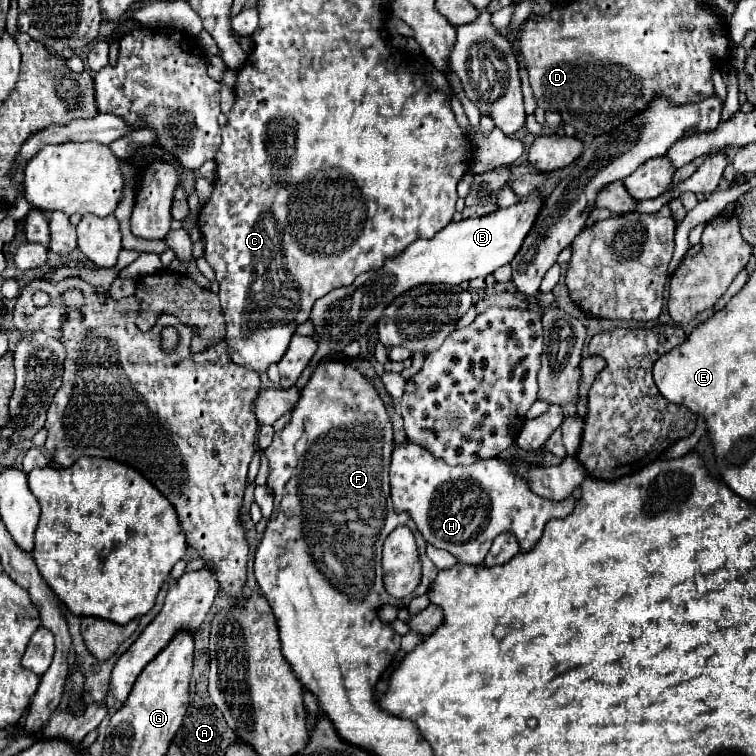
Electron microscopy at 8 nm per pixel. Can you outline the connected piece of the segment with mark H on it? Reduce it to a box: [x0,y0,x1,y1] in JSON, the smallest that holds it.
[390,443,576,565]

